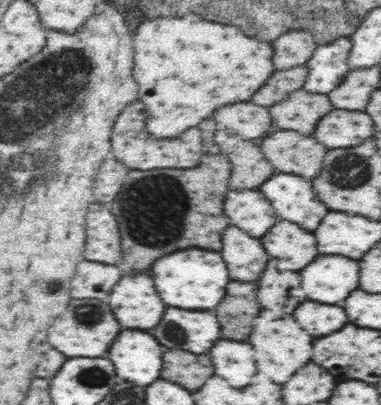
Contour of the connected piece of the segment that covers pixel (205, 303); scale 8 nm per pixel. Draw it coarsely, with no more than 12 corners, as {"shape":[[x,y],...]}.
{"shape":[[180,250],[152,266],[160,298],[216,308],[230,282],[220,252]]}

